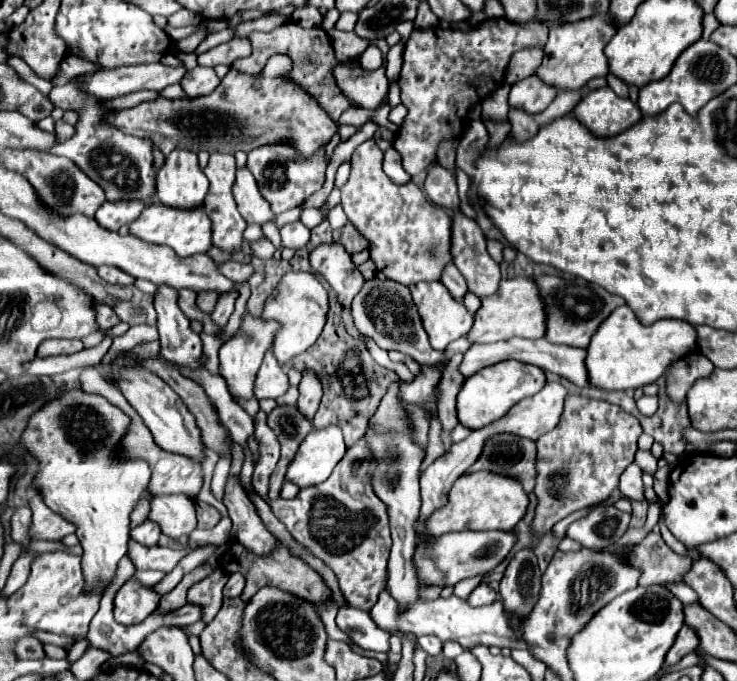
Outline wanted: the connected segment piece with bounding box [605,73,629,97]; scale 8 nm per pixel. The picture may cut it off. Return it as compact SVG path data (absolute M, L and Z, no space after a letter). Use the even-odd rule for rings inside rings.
M609 73L605 79L607 79L607 85L609 85L619 97L629 97L629 91L627 91L627 85L623 83L623 79L619 79L619 77L613 75L613 73Z

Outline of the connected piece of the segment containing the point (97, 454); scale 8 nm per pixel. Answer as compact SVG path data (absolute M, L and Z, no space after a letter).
M73 389L35 411L21 437L21 447L39 461L35 489L43 493L45 503L55 513L73 519L77 525L77 537L83 547L85 587L95 589L97 583L103 583L101 595L111 585L119 559L127 553L129 515L151 479L147 463L121 463L113 457L129 421L105 397Z

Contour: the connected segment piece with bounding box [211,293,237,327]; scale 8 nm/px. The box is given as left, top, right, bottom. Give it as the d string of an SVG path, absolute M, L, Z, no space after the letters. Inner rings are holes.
M233 293L233 295L223 295L223 299L219 299L219 301L217 301L215 311L211 313L211 319L213 319L213 323L215 323L215 325L225 327L225 323L229 321L229 317L231 317L231 313L233 313L235 297L237 297L235 293Z

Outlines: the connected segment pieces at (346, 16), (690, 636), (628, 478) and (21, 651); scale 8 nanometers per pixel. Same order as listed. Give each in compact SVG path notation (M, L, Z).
M344 12L341 14L335 27L339 30L351 30L354 31L355 25L358 21L358 14L353 12Z
M683 625L681 631L679 631L679 635L677 635L677 639L675 639L675 643L673 643L673 647L667 653L665 665L679 663L687 653L695 651L697 645L699 645L699 639L695 639L695 631L691 631L691 627Z
M631 463L623 475L621 475L621 483L619 489L625 497L635 499L635 501L643 501L643 481L641 481L641 469L637 463Z
M21 637L13 643L13 653L17 659L43 659L43 645L33 637Z

